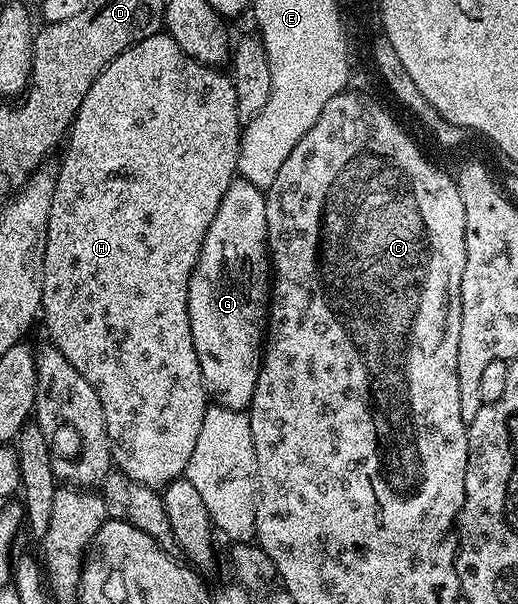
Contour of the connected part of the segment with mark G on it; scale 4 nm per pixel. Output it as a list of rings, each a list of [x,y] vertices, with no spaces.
[[[236,179],[225,191],[221,207],[203,240],[199,261],[189,279],[189,327],[210,400],[230,409],[246,410],[263,366],[269,312],[271,262],[267,247],[264,190]]]

